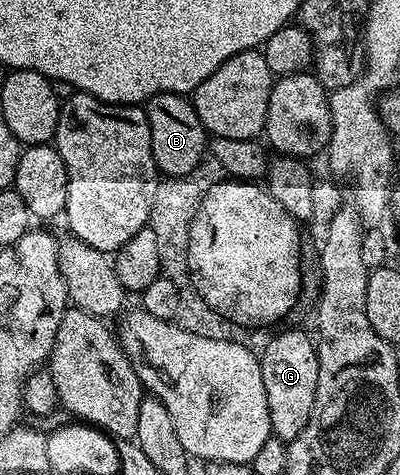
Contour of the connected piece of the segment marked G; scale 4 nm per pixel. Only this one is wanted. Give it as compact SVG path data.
M288 329L272 337L259 354L262 387L266 387L266 407L270 411L272 436L290 442L306 427L310 411L314 411L314 395L318 387L318 355L316 341L300 329Z

